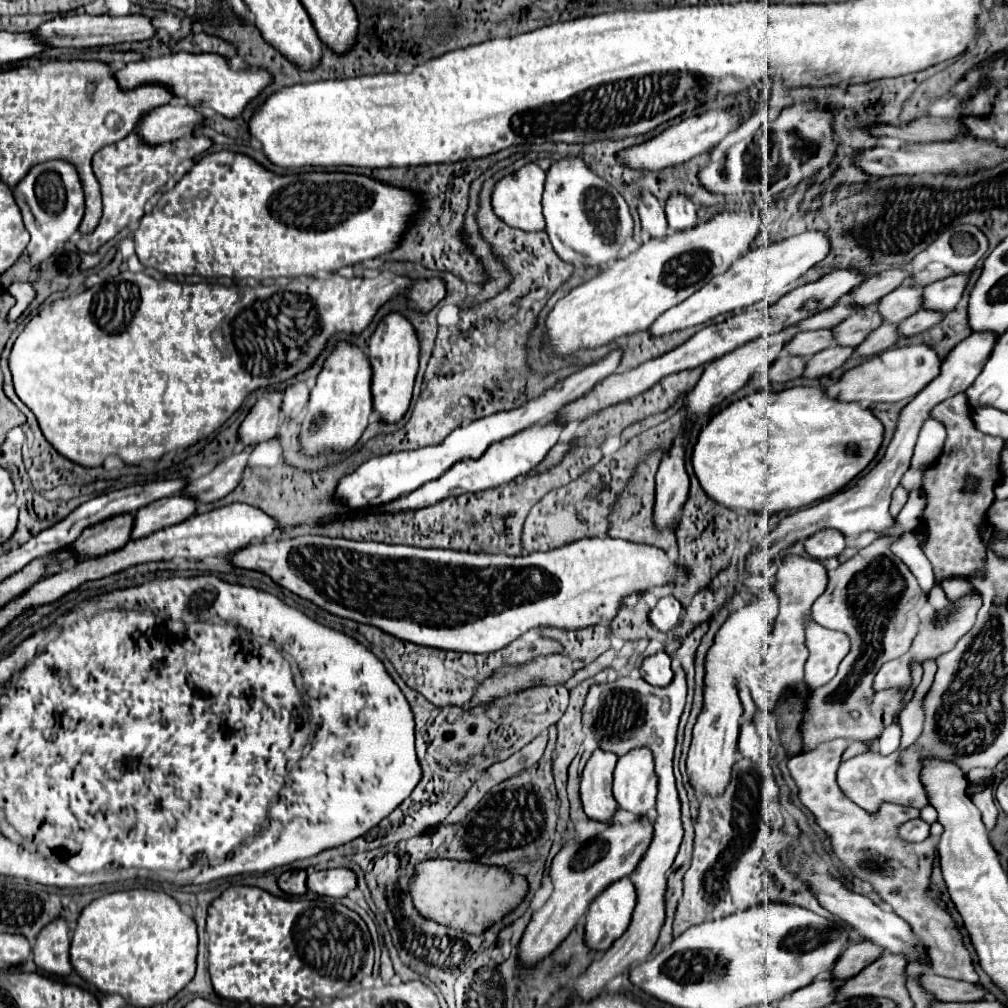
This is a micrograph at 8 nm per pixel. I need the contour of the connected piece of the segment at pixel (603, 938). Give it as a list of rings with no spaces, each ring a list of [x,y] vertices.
[[[629,878],[607,886],[589,908],[585,920],[587,944],[595,950],[607,950],[611,942],[627,930],[635,904],[637,892]]]

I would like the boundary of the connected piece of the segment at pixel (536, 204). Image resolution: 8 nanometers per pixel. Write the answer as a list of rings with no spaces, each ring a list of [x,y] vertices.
[[[527,164],[519,172],[505,176],[493,190],[493,208],[495,214],[509,226],[525,230],[525,232],[539,232],[545,230],[545,220],[541,212],[541,194],[545,184],[545,172],[537,164]]]

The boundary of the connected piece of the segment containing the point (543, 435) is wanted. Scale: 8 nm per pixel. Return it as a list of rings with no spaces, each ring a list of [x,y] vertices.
[[[541,422],[535,424],[515,436],[511,436],[509,440],[491,444],[491,448],[487,448],[487,452],[479,458],[479,460],[461,460],[459,464],[451,466],[439,480],[431,480],[427,484],[423,484],[421,488],[417,488],[415,492],[401,496],[399,500],[391,500],[391,504],[379,504],[379,506],[371,506],[371,508],[357,508],[347,516],[335,516],[331,520],[347,520],[347,518],[359,518],[365,514],[379,514],[379,512],[405,512],[405,510],[419,510],[419,508],[427,508],[431,504],[437,504],[439,500],[445,500],[449,496],[461,496],[461,494],[469,494],[469,492],[481,492],[481,490],[489,490],[489,488],[497,488],[501,484],[509,484],[515,480],[515,476],[523,476],[525,472],[529,472],[531,468],[535,468],[543,456],[559,442],[559,432],[563,430],[561,424],[553,422]]]

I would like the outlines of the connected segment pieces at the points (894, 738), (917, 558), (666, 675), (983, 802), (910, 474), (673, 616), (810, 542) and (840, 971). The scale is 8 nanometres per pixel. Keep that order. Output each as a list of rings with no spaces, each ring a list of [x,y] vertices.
[[[891,724],[891,726],[883,732],[883,736],[879,738],[879,742],[877,742],[879,754],[887,756],[887,754],[895,752],[895,750],[899,748],[899,740],[901,740],[901,728],[899,728],[897,724]]]
[[[907,534],[907,536],[899,536],[893,544],[889,544],[893,554],[899,556],[903,562],[908,566],[915,578],[919,580],[919,586],[929,592],[931,586],[935,584],[933,578],[933,568],[927,556],[923,554],[919,540],[915,534]]]
[[[657,652],[653,656],[647,656],[639,668],[645,682],[651,686],[667,686],[673,680],[671,670],[671,658],[667,652]]]
[[[985,788],[985,790],[977,792],[977,794],[973,794],[973,804],[981,810],[983,820],[985,820],[985,826],[989,830],[993,830],[995,828],[995,822],[997,822],[997,806],[995,806],[991,788]]]
[[[909,468],[903,478],[901,478],[901,486],[911,492],[911,490],[917,490],[921,488],[921,478],[923,478],[923,472],[921,470],[915,470],[915,468]]]
[[[665,596],[657,602],[657,606],[651,610],[649,618],[653,622],[653,626],[657,626],[661,632],[669,632],[673,630],[683,614],[683,606],[675,596]]]
[[[823,530],[807,538],[805,550],[815,560],[827,560],[839,556],[845,550],[845,536],[835,530]]]
[[[867,940],[857,942],[857,944],[849,944],[847,950],[837,960],[839,964],[835,964],[831,974],[835,978],[839,976],[839,980],[849,980],[851,976],[857,976],[859,970],[863,970],[867,964],[871,964],[881,954],[883,954],[883,950],[877,944],[871,944]]]

